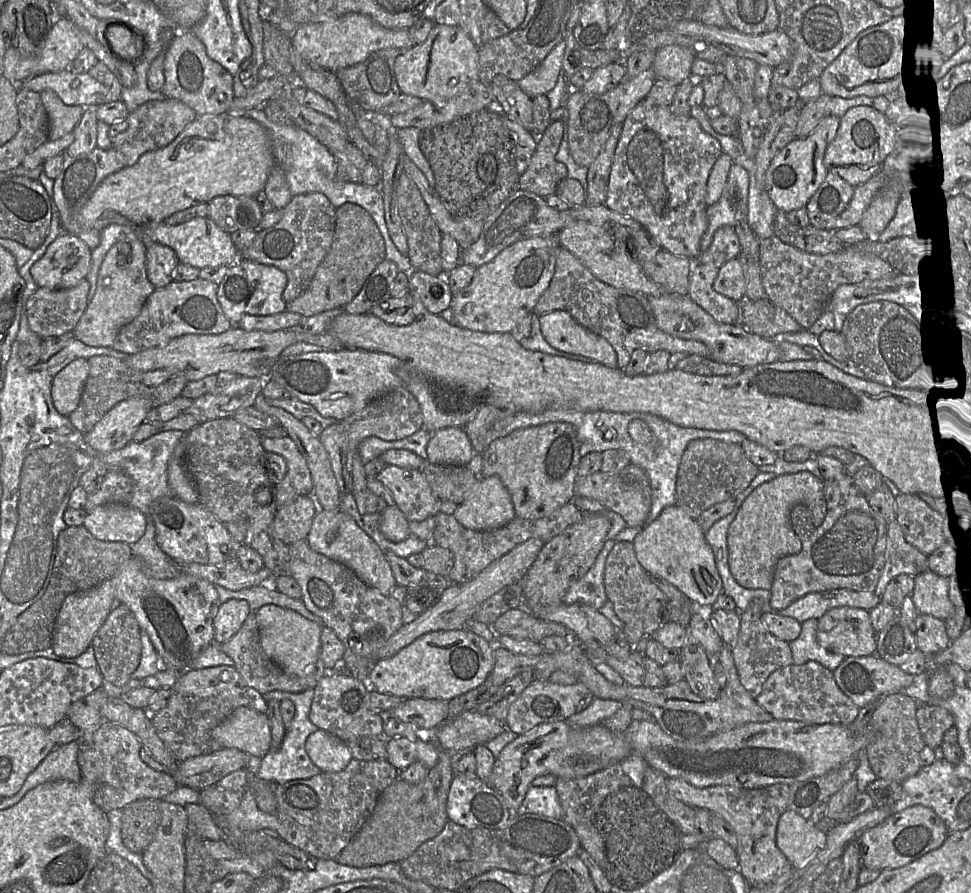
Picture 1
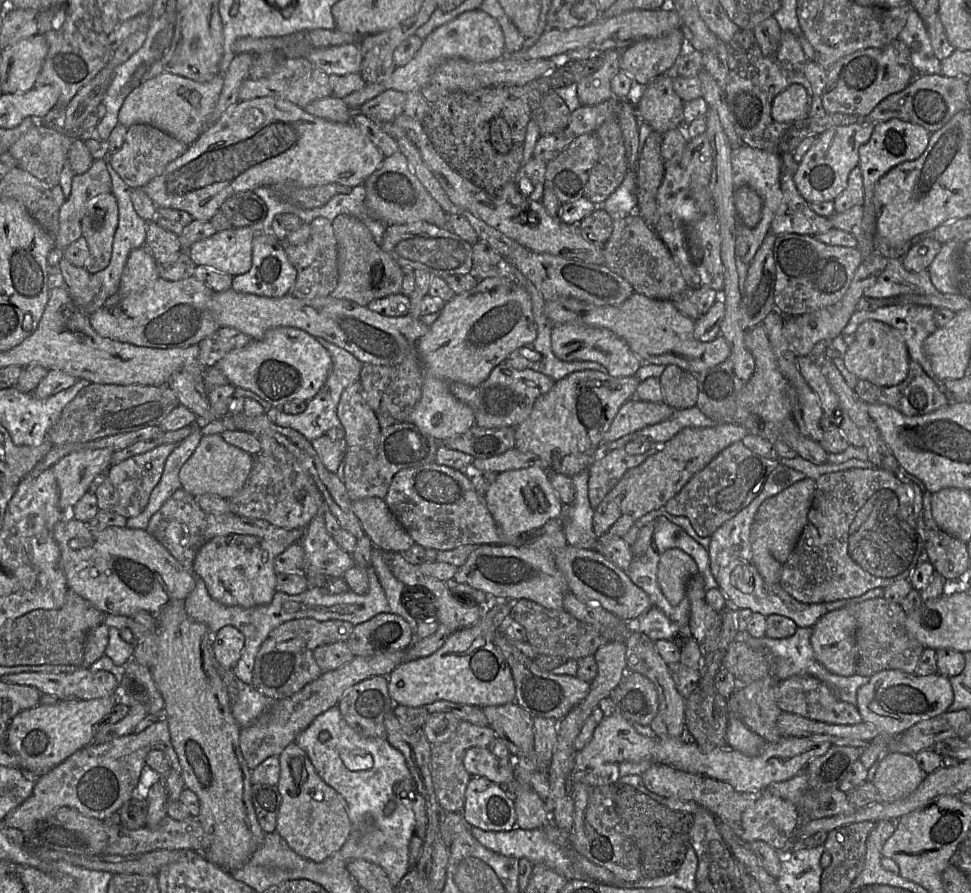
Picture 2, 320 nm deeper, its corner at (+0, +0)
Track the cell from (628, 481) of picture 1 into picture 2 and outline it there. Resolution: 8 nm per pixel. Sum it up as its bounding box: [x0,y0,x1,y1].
[588,448,655,508]

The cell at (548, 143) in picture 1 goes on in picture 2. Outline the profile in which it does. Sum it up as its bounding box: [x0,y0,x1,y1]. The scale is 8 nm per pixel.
[577,51,622,106]

